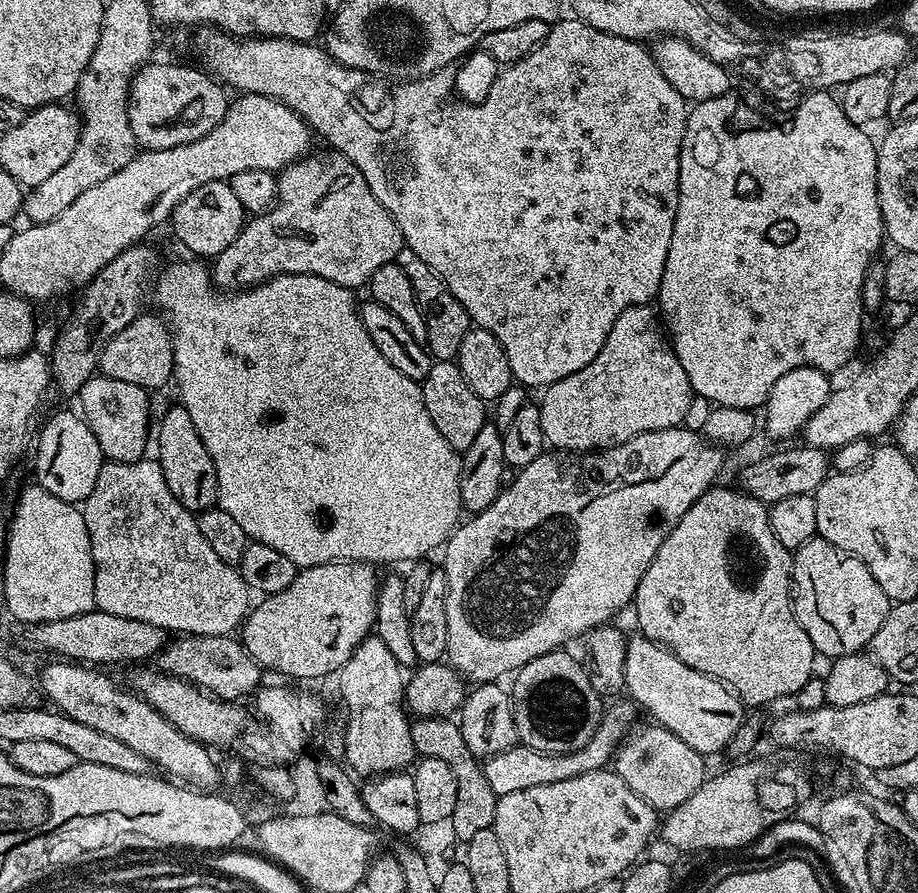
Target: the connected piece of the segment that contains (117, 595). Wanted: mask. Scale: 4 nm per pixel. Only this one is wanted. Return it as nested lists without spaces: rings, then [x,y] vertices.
[[[159,460],[105,462],[94,490],[83,501],[82,511],[92,551],[92,577],[99,611],[118,614],[118,618],[138,618],[138,622],[162,626],[170,634],[190,636],[227,636],[243,625],[250,611],[248,585],[233,565],[222,562],[210,550],[210,542],[198,530],[196,516],[170,494]]]

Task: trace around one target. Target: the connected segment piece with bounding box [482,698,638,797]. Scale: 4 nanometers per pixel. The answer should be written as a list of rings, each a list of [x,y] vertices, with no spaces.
[[[623,698],[617,704],[612,704],[600,718],[600,725],[594,730],[590,742],[576,752],[561,752],[559,754],[545,754],[536,752],[533,748],[517,746],[506,750],[502,754],[494,754],[483,761],[483,769],[490,789],[497,797],[510,794],[514,790],[530,790],[530,786],[546,786],[546,782],[562,782],[587,772],[598,772],[604,764],[615,757],[621,744],[625,743],[629,735],[628,727],[636,720],[638,708],[631,699]]]

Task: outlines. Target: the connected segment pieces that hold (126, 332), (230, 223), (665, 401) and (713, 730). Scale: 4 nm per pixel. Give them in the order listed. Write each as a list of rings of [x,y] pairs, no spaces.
[[[143,313],[105,341],[97,356],[97,369],[101,375],[147,390],[169,383],[173,362],[171,331],[167,323],[159,315],[156,316]]]
[[[227,180],[206,182],[206,186],[190,190],[190,194],[186,194],[182,202],[178,202],[170,217],[173,234],[180,239],[181,246],[189,248],[196,258],[214,258],[222,254],[222,250],[226,250],[226,246],[230,246],[230,242],[238,238],[245,223],[246,213],[242,202],[238,202],[231,183]]]
[[[639,304],[622,310],[602,350],[598,350],[598,358],[594,358],[590,366],[582,366],[582,370],[574,370],[574,374],[543,389],[541,396],[544,397],[538,400],[538,407],[542,414],[544,439],[551,447],[552,444],[556,447],[553,449],[563,450],[568,454],[595,452],[616,448],[638,434],[683,425],[684,415],[694,395],[690,378],[686,378],[682,362],[678,362],[676,351],[666,339],[661,317],[650,309],[648,304]]]
[[[639,634],[633,635],[628,642],[624,688],[627,695],[643,711],[645,708],[656,719],[653,721],[659,727],[670,729],[678,738],[682,738],[682,742],[686,742],[686,746],[690,746],[702,754],[708,754],[711,748],[723,749],[739,730],[740,724],[743,724],[746,717],[746,708],[739,695],[733,692],[724,681],[716,680],[713,676],[707,676],[686,666],[686,662],[682,662],[673,652],[669,652],[663,644],[656,644]]]

